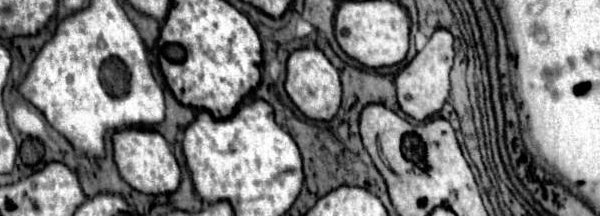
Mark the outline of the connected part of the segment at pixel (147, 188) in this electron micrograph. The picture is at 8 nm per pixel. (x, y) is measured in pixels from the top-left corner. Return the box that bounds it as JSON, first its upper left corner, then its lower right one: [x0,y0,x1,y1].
[113,128,181,194]

